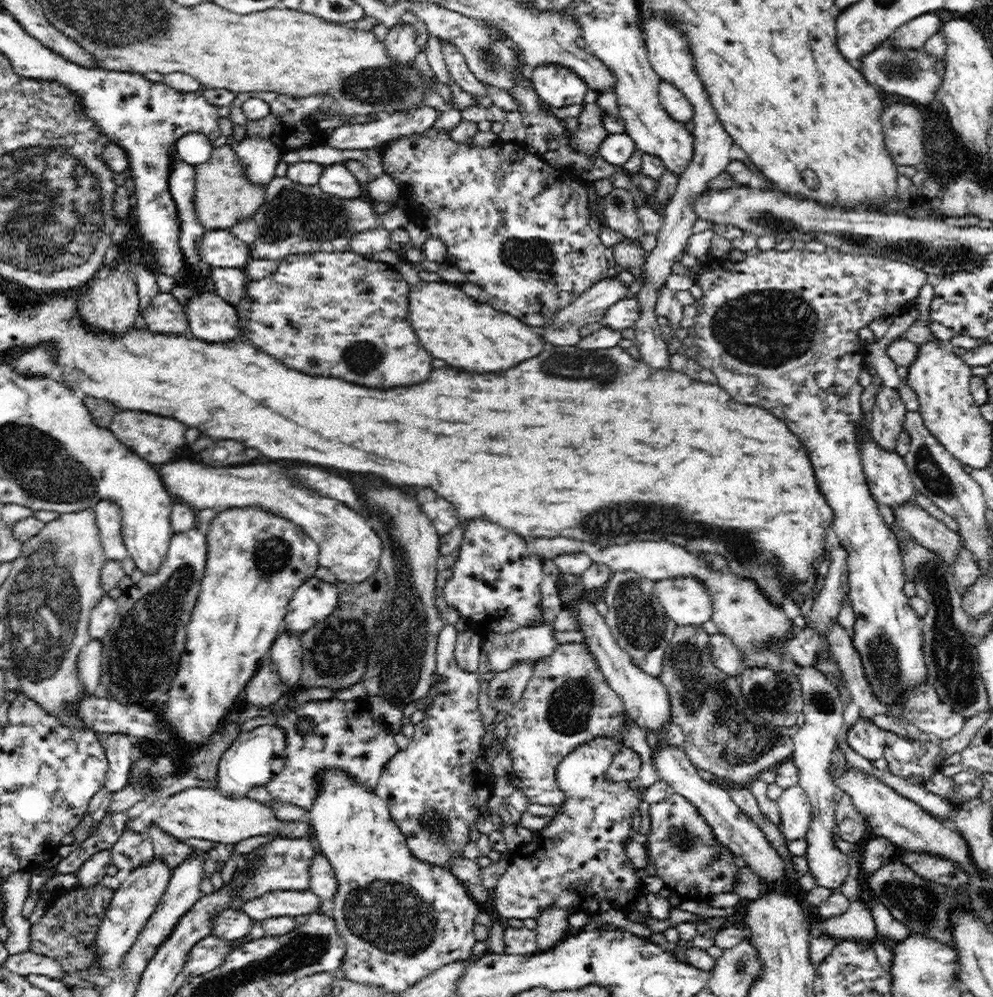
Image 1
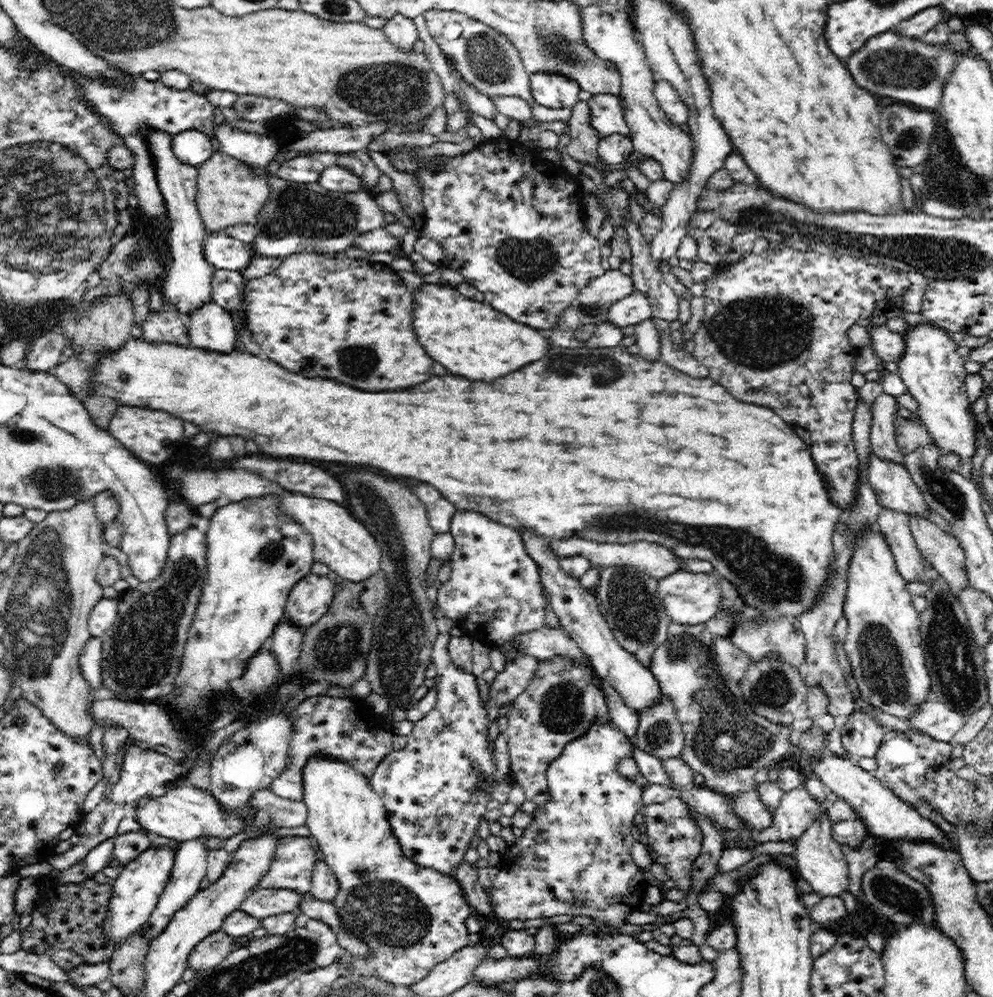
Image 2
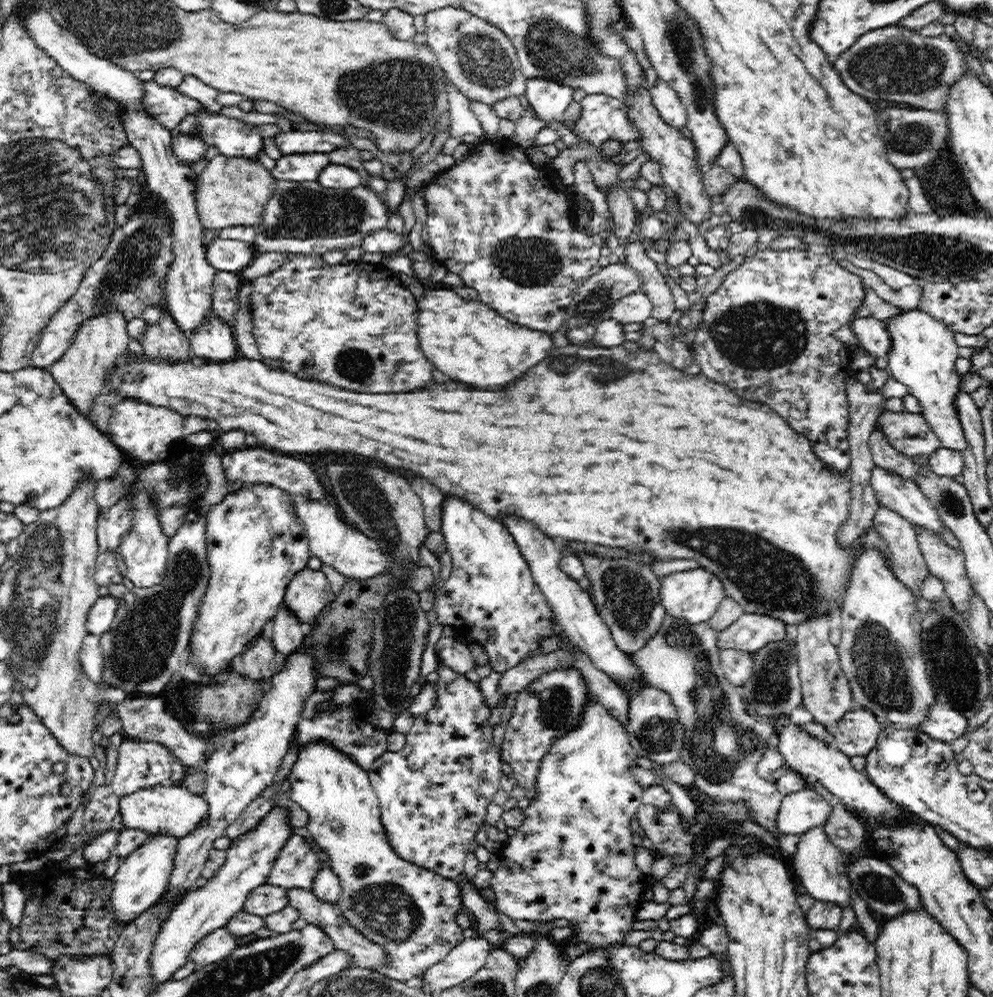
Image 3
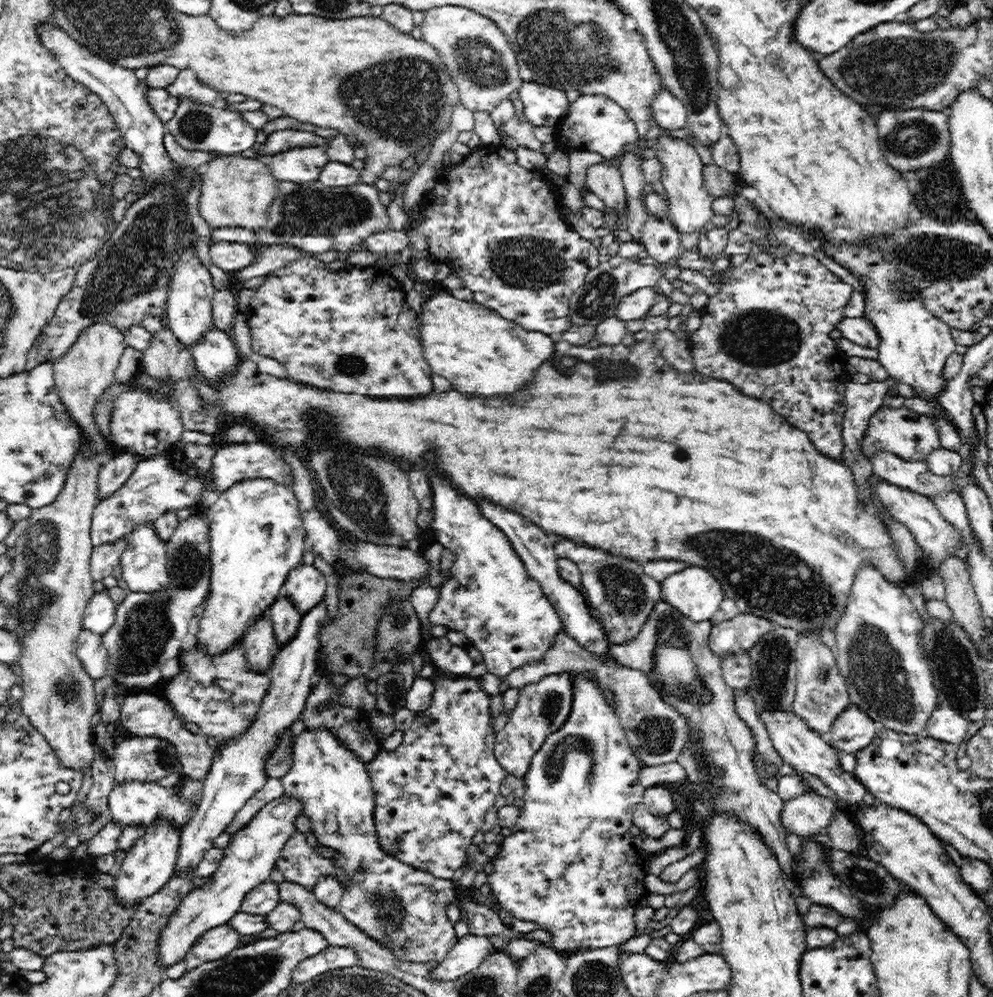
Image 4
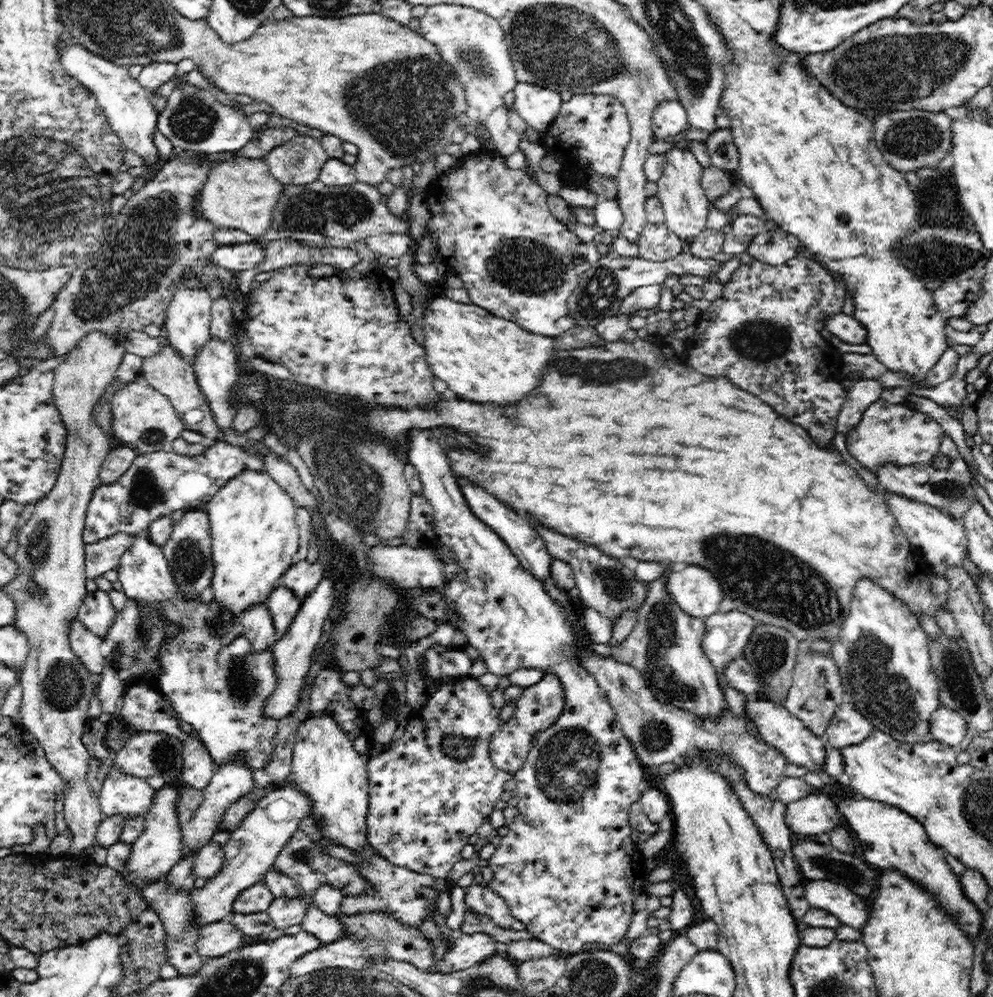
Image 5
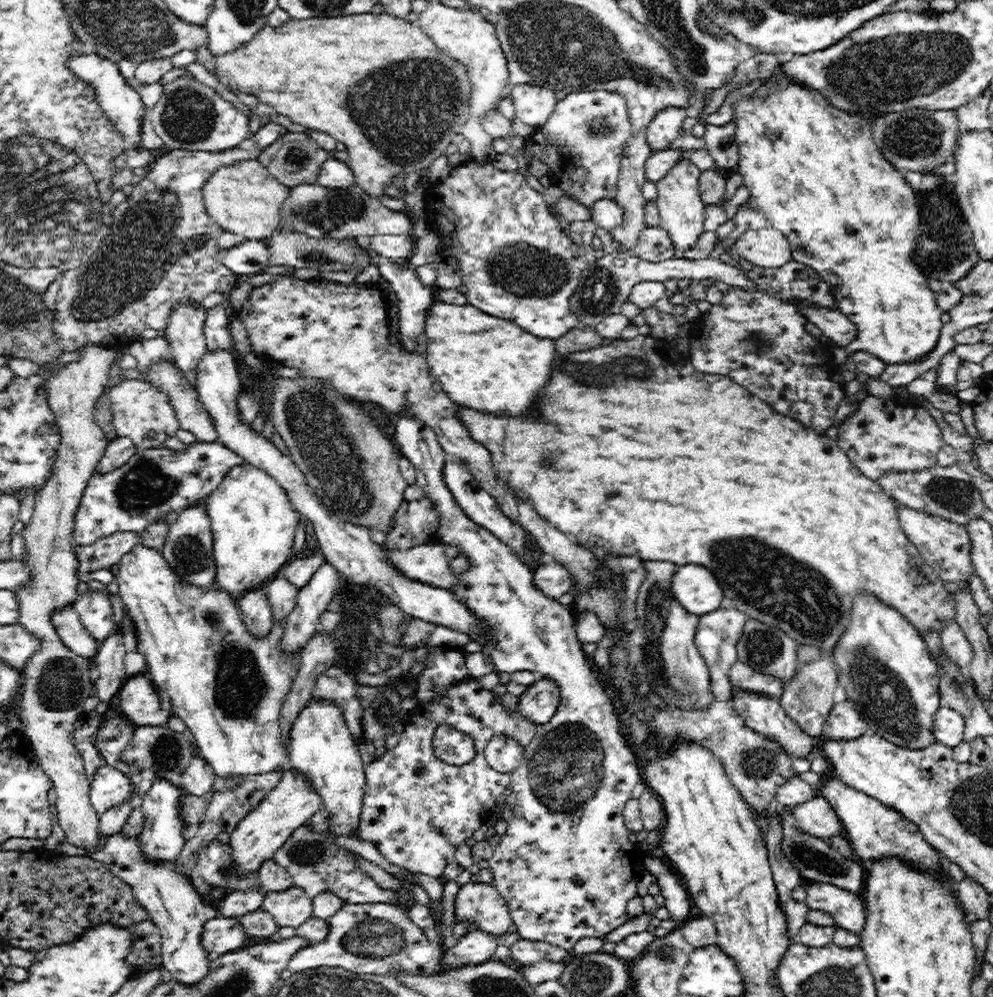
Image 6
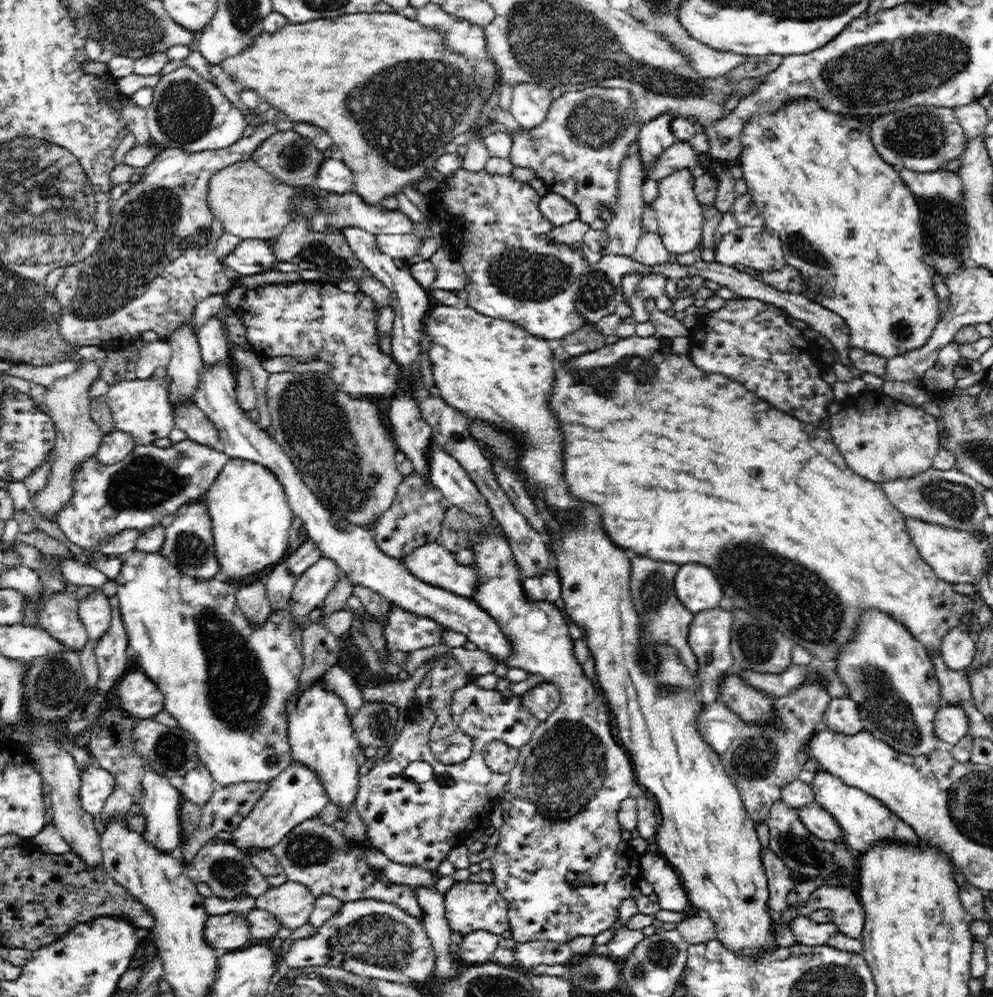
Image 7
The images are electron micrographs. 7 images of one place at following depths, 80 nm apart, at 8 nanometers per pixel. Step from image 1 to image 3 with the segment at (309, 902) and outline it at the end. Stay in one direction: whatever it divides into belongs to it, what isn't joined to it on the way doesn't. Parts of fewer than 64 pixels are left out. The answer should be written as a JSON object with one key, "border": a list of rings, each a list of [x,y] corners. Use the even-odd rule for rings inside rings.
{"border":[[[264,883],[246,897],[243,910],[264,919],[265,916],[282,910],[286,905],[290,905],[287,889]]]}

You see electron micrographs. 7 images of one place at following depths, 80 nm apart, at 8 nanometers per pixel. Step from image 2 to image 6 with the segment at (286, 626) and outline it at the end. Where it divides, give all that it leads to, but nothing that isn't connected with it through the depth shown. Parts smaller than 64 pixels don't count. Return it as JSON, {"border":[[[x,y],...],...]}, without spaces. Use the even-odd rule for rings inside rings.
{"border":[[[280,570],[272,582],[267,584],[264,591],[274,615],[273,621],[286,620],[295,607],[298,587],[287,582],[286,578],[283,578],[282,570]]]}

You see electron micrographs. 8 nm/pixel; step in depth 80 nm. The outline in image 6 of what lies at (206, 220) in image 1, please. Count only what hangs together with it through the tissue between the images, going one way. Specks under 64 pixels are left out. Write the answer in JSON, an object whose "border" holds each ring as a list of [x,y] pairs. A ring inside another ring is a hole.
{"border":[[[257,158],[240,160],[215,169],[203,186],[203,202],[206,214],[224,231],[245,236],[248,240],[264,240],[278,232],[279,209],[290,189],[278,182]]]}

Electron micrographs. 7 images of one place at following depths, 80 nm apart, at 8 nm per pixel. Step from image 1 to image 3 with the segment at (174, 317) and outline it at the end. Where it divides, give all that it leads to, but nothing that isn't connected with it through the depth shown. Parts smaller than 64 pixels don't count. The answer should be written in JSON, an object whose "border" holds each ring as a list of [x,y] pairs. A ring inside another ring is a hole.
{"border":[[[163,308],[160,322],[147,326],[142,336],[143,351],[150,357],[169,357],[169,360],[186,360],[191,357],[189,337],[178,329],[178,322]]]}

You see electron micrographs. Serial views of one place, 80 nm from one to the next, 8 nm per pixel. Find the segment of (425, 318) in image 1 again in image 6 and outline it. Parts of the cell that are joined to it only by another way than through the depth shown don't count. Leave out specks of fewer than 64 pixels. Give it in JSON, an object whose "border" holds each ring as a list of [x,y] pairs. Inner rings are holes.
{"border":[[[434,302],[425,319],[425,334],[428,336],[425,359],[431,374],[456,404],[490,408],[490,412],[514,412],[518,416],[534,400],[534,392],[550,380],[555,340],[530,335],[514,322],[490,316],[474,305]]]}

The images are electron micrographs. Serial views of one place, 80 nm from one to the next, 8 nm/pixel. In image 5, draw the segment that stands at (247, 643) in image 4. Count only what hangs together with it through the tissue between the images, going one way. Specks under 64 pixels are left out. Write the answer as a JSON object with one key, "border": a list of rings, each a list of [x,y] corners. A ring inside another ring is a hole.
{"border":[[[264,603],[250,607],[238,621],[242,625],[246,639],[250,641],[251,650],[256,653],[272,649],[278,640],[272,615]]]}

